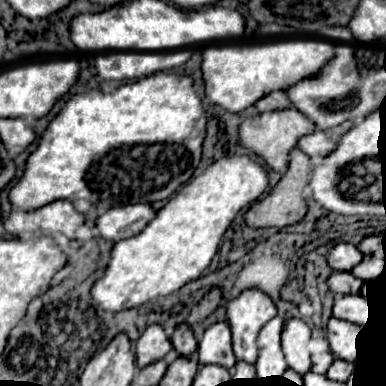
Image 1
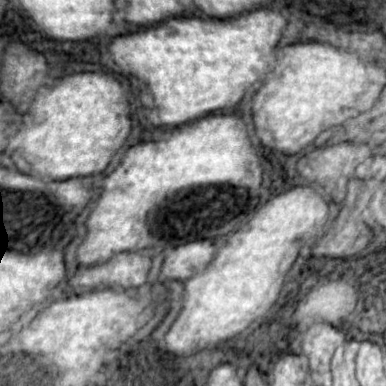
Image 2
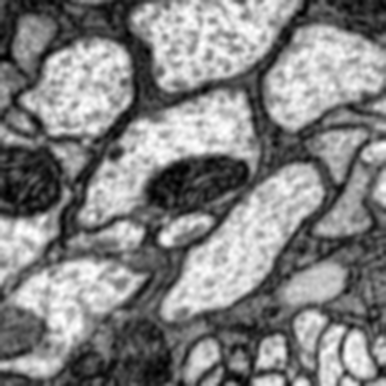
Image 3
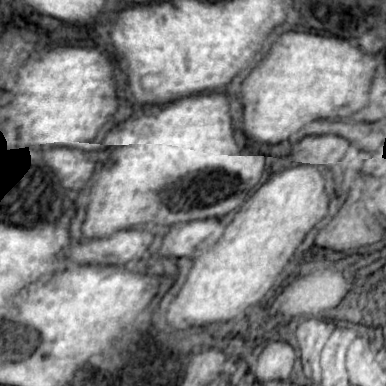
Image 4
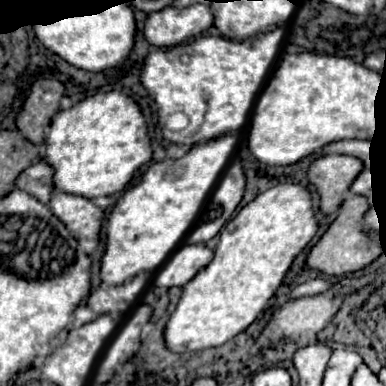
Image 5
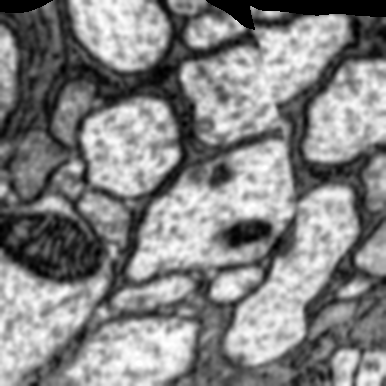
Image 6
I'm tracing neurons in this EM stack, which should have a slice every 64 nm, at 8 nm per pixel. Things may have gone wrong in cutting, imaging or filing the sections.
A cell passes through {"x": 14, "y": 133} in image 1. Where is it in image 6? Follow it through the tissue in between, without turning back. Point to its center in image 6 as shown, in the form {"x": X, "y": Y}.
{"x": 111, "y": 221}

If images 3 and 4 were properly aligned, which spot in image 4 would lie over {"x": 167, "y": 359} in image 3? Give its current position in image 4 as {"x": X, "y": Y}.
{"x": 163, "y": 368}

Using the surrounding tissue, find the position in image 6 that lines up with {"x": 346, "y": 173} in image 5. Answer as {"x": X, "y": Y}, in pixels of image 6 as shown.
{"x": 380, "y": 173}

